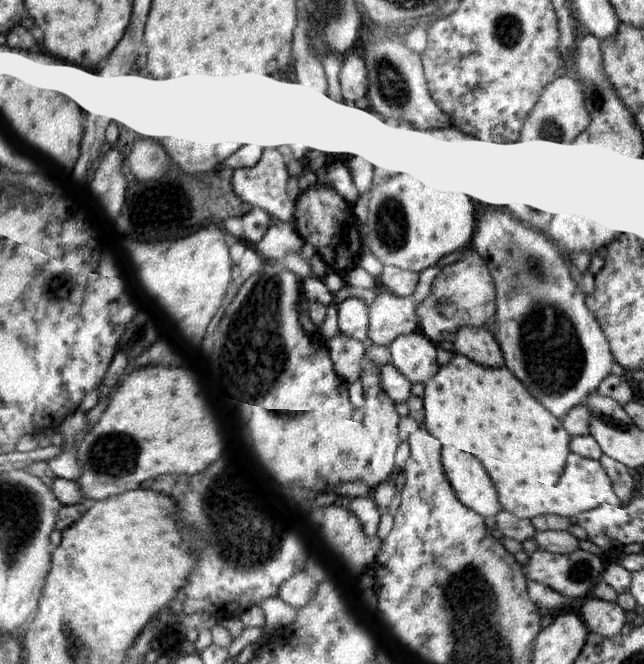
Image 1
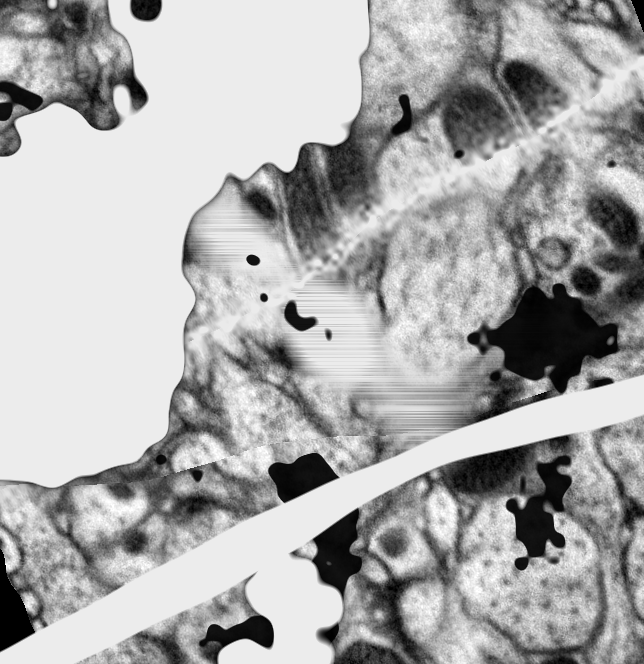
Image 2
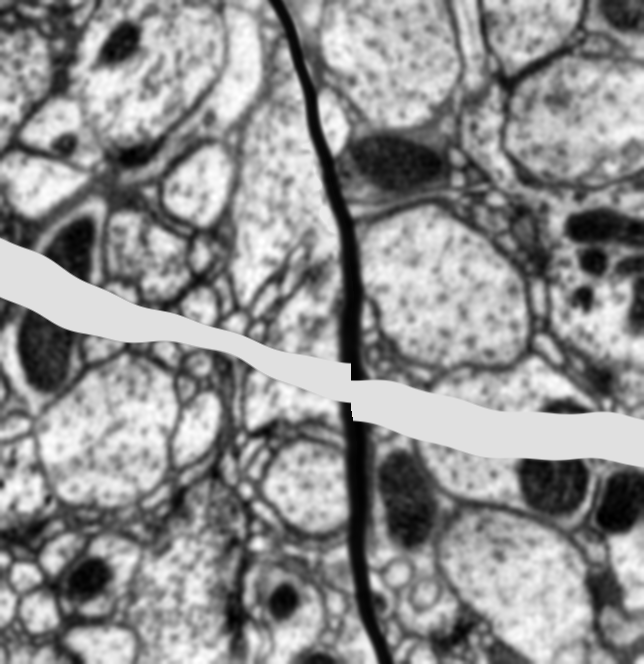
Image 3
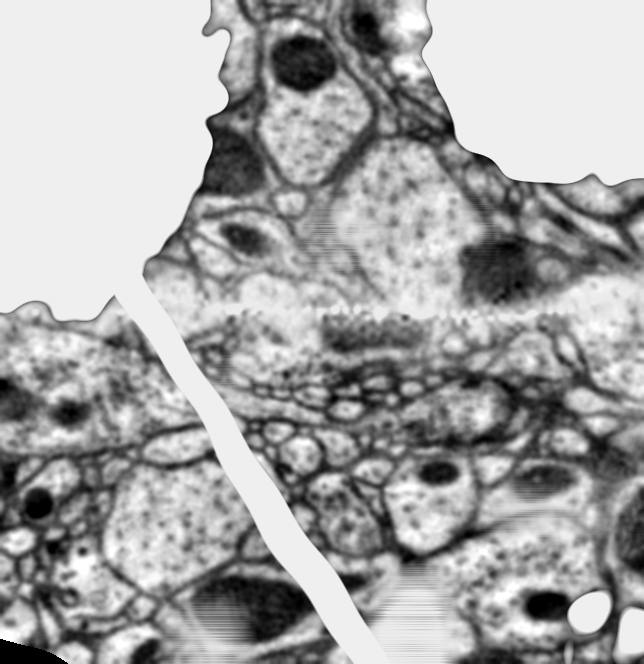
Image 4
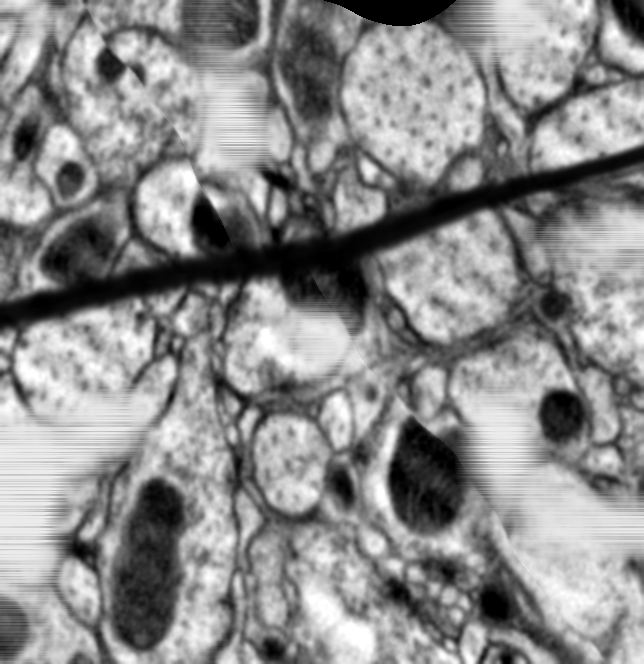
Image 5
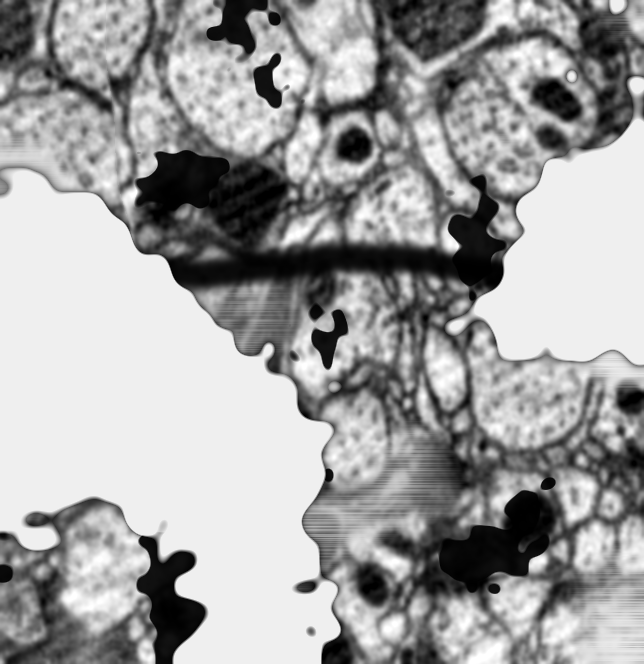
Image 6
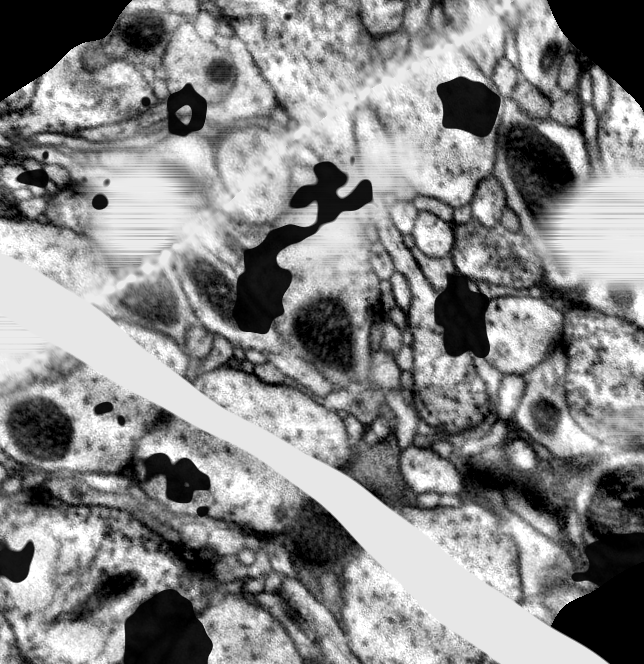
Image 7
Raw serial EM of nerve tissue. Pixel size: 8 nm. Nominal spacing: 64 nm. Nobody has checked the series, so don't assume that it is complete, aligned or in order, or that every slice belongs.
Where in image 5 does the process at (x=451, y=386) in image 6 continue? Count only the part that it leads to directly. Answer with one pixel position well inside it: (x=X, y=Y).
(x=149, y=396)

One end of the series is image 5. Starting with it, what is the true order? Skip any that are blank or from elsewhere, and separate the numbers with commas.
5, 1, 4, 7, 3, 2, 6

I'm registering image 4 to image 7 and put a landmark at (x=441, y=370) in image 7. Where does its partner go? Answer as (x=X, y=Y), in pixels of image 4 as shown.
(x=435, y=414)

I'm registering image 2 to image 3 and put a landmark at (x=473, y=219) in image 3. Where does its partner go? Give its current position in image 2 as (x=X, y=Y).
(x=490, y=357)

